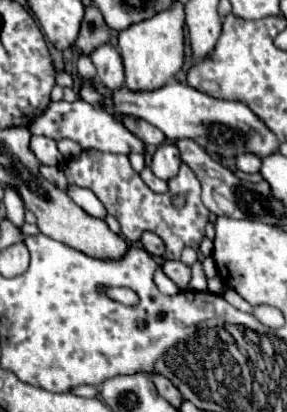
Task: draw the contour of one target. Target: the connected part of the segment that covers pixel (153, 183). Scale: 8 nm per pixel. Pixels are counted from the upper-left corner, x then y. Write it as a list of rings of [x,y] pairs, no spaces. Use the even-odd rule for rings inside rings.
[[[145,166],[139,176],[141,176],[141,180],[143,180],[151,190],[155,190],[155,192],[159,192],[159,194],[161,194],[163,190],[167,190],[167,182],[161,180],[161,178],[157,178],[157,176],[151,172],[149,166]]]

